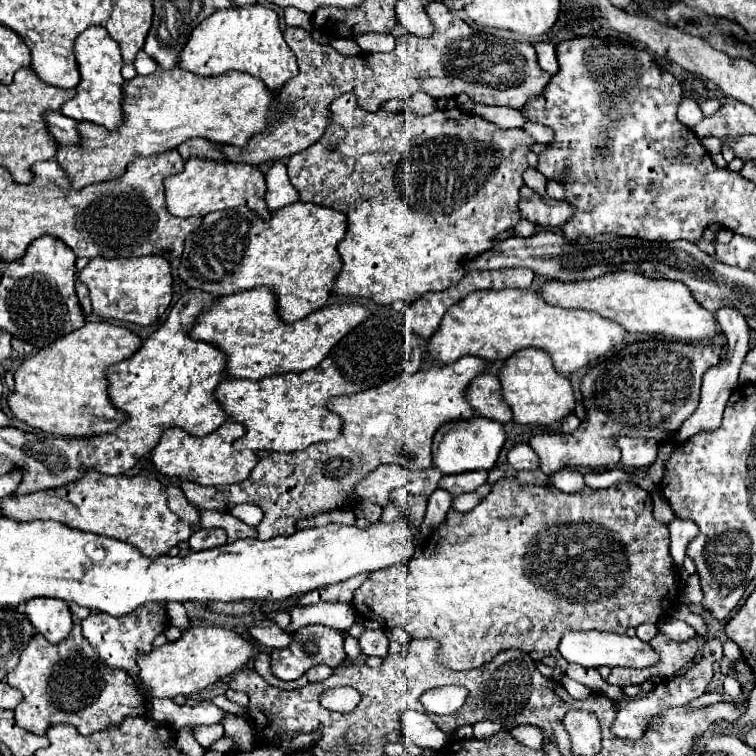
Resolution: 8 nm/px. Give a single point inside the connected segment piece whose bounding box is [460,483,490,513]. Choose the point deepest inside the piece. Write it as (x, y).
(470, 500)

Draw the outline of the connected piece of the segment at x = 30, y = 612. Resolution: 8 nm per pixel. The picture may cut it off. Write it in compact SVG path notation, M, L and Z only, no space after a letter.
M28 599L26 615L50 643L64 641L72 631L70 607L60 599Z

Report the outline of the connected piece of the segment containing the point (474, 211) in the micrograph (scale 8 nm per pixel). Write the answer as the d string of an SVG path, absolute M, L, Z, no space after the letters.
M344 93L338 99L334 99L330 105L330 123L322 139L318 139L310 147L306 147L304 151L298 151L296 155L288 159L288 177L300 193L300 201L334 207L348 215L350 229L346 231L344 241L338 245L344 267L334 283L334 293L346 295L346 297L366 297L366 299L372 299L374 303L390 305L398 299L412 303L428 291L444 291L456 285L468 273L464 263L468 263L468 259L476 259L482 251L488 251L490 247L494 247L496 237L502 231L514 227L522 219L518 211L518 189L524 185L522 173L528 169L526 155L532 151L532 145L534 145L534 139L524 129L500 129L478 115L462 115L460 119L454 119L454 117L446 117L442 109L436 109L430 115L414 115L410 111L390 113L384 109L370 113L358 107L356 97L352 93Z

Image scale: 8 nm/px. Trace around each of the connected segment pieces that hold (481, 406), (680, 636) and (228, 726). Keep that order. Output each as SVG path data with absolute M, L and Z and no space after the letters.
M484 373L476 377L470 387L466 399L474 407L478 417L486 417L492 421L498 421L502 425L512 421L512 409L502 397L502 385L500 379L492 373Z
M678 621L666 623L666 625L662 627L662 631L664 631L664 635L668 635L668 639L672 639L672 641L686 641L686 639L692 639L692 637L696 635L696 631L694 631L692 627L688 627L686 623L678 623Z
M224 713L222 725L226 729L226 737L230 737L238 749L242 751L254 749L256 741L254 741L254 727L250 719L242 715L234 715L234 713Z

